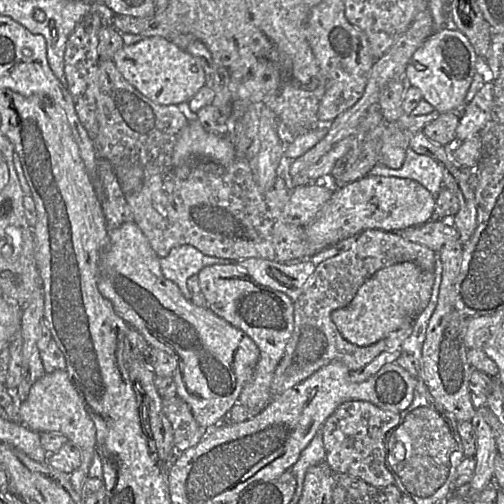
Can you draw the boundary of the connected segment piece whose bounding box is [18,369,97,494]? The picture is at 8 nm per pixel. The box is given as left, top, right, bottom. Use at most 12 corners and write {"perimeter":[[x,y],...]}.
{"perimeter":[[64,369],[44,373],[19,404],[29,429],[57,432],[80,449],[70,473],[82,485],[96,428]]}

